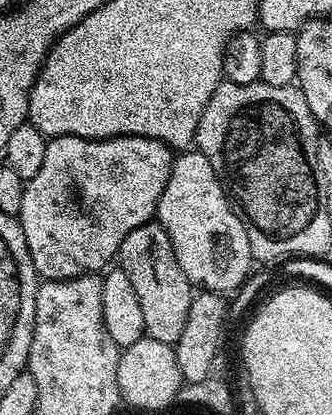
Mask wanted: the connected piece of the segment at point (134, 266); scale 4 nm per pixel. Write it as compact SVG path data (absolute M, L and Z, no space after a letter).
M150 221L139 225L139 229L131 229L121 246L119 265L127 277L131 277L131 285L139 296L146 336L176 345L183 334L183 325L187 325L187 313L191 310L195 288L187 281L183 269L179 269L171 237L167 237L161 224Z

